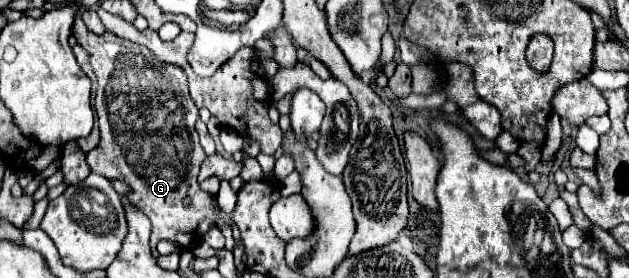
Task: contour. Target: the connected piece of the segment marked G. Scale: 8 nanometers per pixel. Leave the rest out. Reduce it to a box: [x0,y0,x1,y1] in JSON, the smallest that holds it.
[72,17,218,249]

